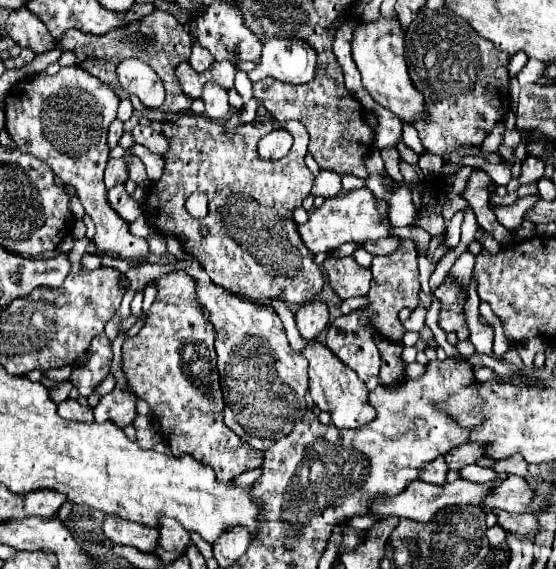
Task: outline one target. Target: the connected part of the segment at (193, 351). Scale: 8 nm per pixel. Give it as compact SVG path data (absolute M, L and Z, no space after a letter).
M169 272L165 276L159 276L151 280L157 288L157 296L153 306L147 312L145 328L135 336L123 342L123 372L129 382L131 392L135 392L141 400L145 400L155 420L163 432L163 436L169 442L169 448L173 456L189 454L197 462L207 464L215 470L219 482L229 482L233 476L253 470L261 466L263 452L253 450L249 444L243 444L237 434L233 434L223 424L223 396L221 396L221 384L217 374L217 356L213 348L215 330L213 326L203 318L203 308L197 302L197 294L193 294L193 278L189 278L185 272Z

